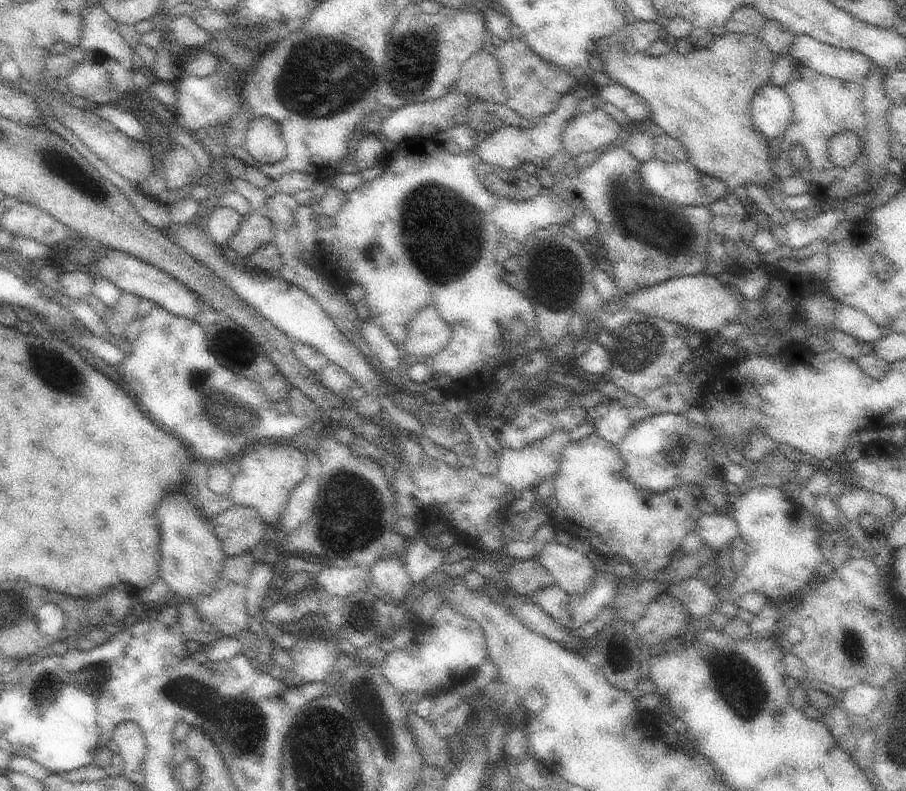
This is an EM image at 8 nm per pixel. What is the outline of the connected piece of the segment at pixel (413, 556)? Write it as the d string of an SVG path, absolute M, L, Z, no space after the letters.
M417 534L413 536L413 544L405 556L405 572L415 584L419 584L423 582L425 576L439 570L439 566L445 562L445 556L447 556L447 550L441 550L439 544L431 548L427 544L427 536Z

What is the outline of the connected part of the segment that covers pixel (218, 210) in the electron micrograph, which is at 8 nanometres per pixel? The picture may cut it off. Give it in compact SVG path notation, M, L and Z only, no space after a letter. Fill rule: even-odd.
M211 206L209 214L207 214L207 230L211 234L211 238L225 246L233 234L239 230L243 222L243 216L237 214L233 208L223 208L223 206Z

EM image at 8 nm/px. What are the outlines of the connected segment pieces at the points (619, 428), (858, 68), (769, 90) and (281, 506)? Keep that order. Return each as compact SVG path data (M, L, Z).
M609 402L607 404L607 414L603 418L597 418L595 424L595 432L607 440L609 444L617 446L623 442L623 438L627 438L629 430L633 428L633 420L629 418L627 412L627 404L625 402Z
M797 36L789 54L819 74L845 82L861 82L873 70L875 62L861 52L835 48L811 36Z
M773 84L757 90L751 102L751 118L759 134L769 138L769 142L779 142L793 118L793 104L787 92Z
M261 442L257 446L247 448L235 464L235 482L229 492L233 506L245 506L259 512L265 526L277 528L281 516L287 510L291 492L307 478L309 462L303 452L299 452L291 444L281 442Z

